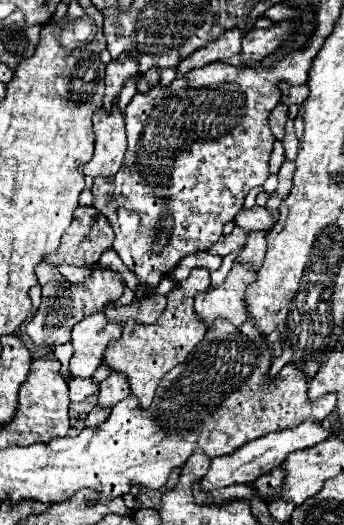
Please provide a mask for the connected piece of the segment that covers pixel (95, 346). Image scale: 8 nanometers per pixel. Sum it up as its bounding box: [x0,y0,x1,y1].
[72,312,122,378]

